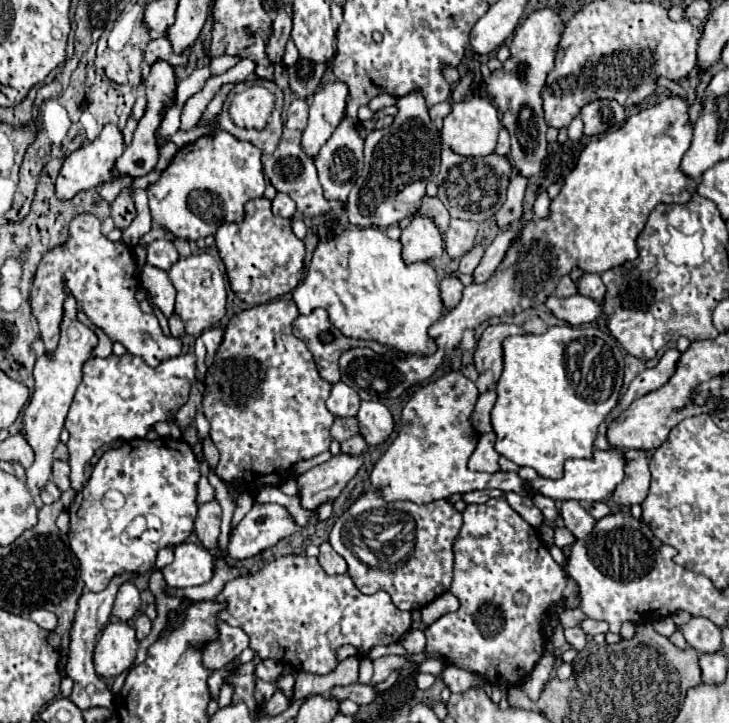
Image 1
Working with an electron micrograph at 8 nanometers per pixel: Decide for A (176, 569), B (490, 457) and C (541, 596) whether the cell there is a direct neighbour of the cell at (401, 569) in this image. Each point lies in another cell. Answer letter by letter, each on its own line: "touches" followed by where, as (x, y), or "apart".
A: apart
B: apart
C: touches (453, 551)

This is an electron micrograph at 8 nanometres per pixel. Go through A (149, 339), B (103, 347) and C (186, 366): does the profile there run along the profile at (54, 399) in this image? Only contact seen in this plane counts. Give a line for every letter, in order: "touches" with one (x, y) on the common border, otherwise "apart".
A: touches (61, 315)
B: touches (90, 329)
C: touches (75, 391)

